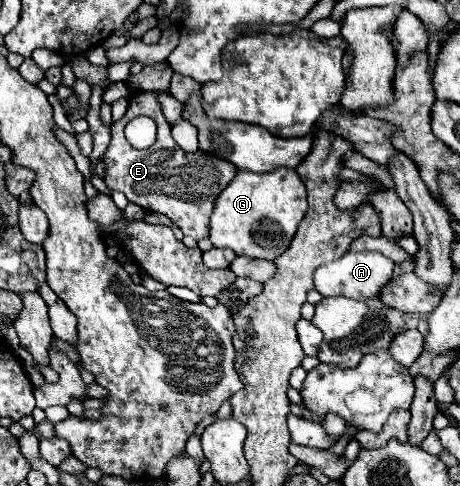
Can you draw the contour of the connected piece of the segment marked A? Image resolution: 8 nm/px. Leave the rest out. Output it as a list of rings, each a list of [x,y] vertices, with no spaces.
[[[347,252],[339,260],[315,270],[315,290],[323,298],[333,298],[333,296],[345,296],[353,300],[377,298],[381,288],[391,280],[393,266],[395,262],[385,258],[381,252]]]

